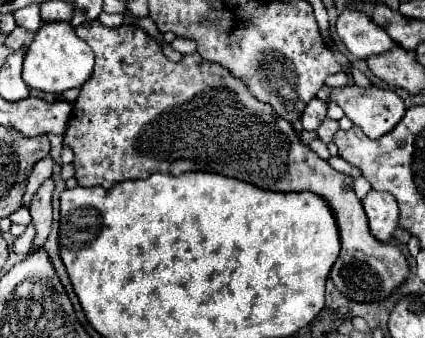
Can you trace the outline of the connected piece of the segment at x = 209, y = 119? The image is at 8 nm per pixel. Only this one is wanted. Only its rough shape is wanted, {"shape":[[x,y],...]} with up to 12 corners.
{"shape":[[137,25],[75,27],[95,71],[81,187],[207,171],[327,201],[355,301],[407,279],[353,179],[225,67]]}

